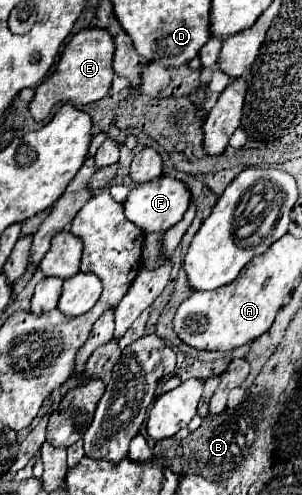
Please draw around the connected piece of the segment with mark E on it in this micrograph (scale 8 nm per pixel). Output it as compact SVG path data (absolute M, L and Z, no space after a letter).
M86 28L72 36L72 40L66 44L60 62L56 64L54 72L44 78L44 82L36 88L36 96L30 102L30 114L34 120L44 120L50 116L52 108L58 104L92 104L102 100L112 84L112 56L114 56L114 40L108 30L100 28Z

